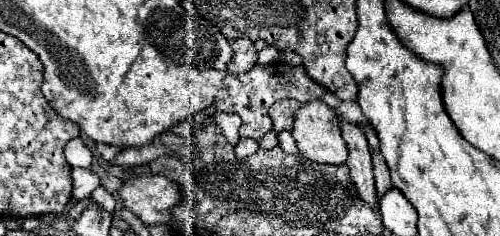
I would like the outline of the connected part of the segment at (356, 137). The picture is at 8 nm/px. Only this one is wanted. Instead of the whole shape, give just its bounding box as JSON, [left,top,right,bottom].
[337,112,379,208]

